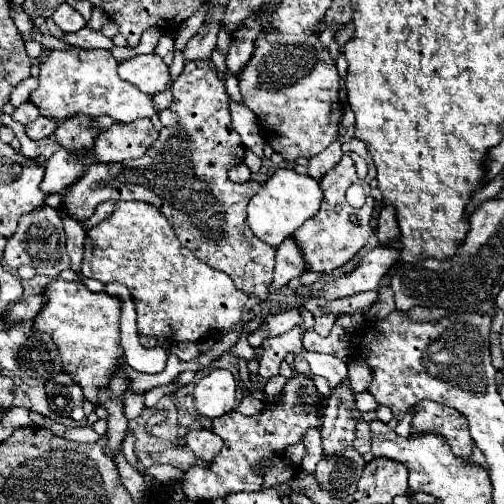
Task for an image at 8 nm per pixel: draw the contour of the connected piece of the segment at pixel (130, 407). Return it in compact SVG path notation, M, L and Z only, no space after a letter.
M128 395L126 399L122 399L122 405L124 405L124 415L128 419L134 419L144 409L144 397L142 395Z

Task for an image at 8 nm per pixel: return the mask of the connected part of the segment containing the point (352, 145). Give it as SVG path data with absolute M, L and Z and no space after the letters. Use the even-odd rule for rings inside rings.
M352 137L352 139L350 139L348 143L344 143L341 148L343 151L342 161L340 161L332 171L328 171L328 173L322 177L322 181L320 181L320 187L322 187L322 191L324 191L324 201L322 201L322 207L320 207L320 213L318 213L316 217L308 219L308 221L294 233L296 243L298 243L298 245L302 247L302 251L304 251L304 259L306 259L308 271L316 271L316 273L328 273L328 257L336 257L336 247L358 247L358 249L360 249L360 247L364 247L364 245L368 243L370 235L374 233L372 227L370 227L370 217L372 217L372 213L374 213L374 199L372 199L372 195L370 195L368 183L370 183L370 179L376 178L376 167L374 167L374 163L372 163L372 157L366 145L364 145L362 141L358 141L356 137ZM351 152L363 156L367 162L369 175L366 179L358 179L354 161L349 156ZM352 183L364 185L364 189L366 189L366 193L368 193L366 203L364 203L364 207L360 207L360 209L350 207L350 205L346 203L346 199L344 199L344 193L346 193L348 185L352 185ZM350 215L356 215L356 223L350 221Z

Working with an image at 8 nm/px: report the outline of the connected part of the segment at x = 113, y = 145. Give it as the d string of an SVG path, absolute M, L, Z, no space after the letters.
M136 119L126 125L114 123L96 137L92 153L100 163L120 163L142 157L156 139L158 131L150 119Z

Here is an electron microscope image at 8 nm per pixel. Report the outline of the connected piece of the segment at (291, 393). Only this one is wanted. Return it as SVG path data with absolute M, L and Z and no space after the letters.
M292 377L286 383L284 391L276 397L276 401L280 405L272 405L264 413L254 417L246 417L238 411L232 411L214 419L212 431L224 439L224 449L216 455L212 463L208 463L208 467L188 469L182 485L188 501L202 503L216 497L224 497L232 491L260 491L262 475L254 465L260 461L274 461L276 455L280 455L288 445L298 443L306 429L320 427L320 417L316 415L316 409L324 399L318 397L318 391L310 377Z

